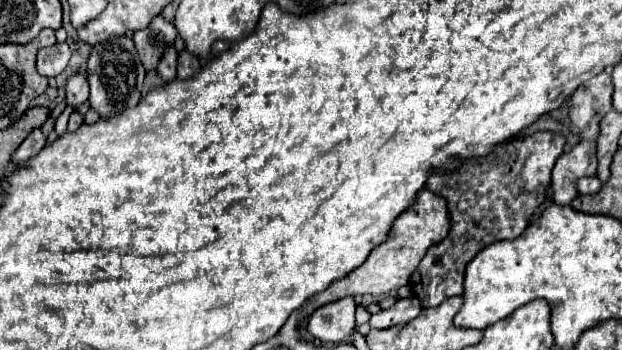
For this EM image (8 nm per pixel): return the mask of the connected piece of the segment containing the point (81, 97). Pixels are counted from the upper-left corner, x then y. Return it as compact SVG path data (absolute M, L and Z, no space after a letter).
M76 74L66 82L66 104L78 110L88 100L88 82L84 74Z

